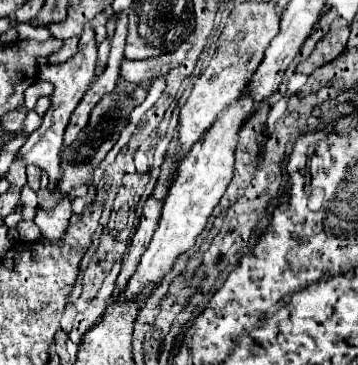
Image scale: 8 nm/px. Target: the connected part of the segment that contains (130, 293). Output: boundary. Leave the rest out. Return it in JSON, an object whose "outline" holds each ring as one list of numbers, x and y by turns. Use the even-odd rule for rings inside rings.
{"outline":[[240,98,236,104,230,104,222,112,222,118,218,118,218,126,214,126,214,130,210,130,210,134,202,142,198,142,198,146,194,146,194,150,184,158,180,174,166,196,158,230,154,232,152,242,138,264,136,274,128,282,128,288,124,292,126,300,132,300,138,306,142,306,152,296,152,292,162,284,162,280,172,272,174,262,196,246,196,238,206,228,206,222,214,206,220,202,228,182,232,180,238,130,250,110,250,98]]}

